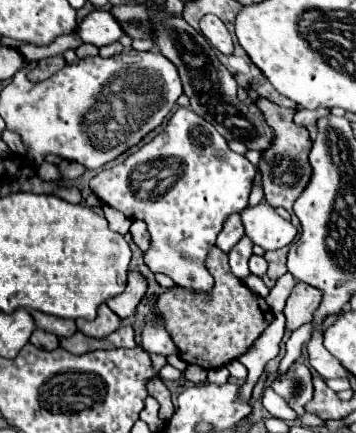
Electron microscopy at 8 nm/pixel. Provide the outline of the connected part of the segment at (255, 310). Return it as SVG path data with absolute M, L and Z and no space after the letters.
M213 246L205 258L205 266L215 278L215 286L209 294L193 294L181 290L179 286L173 286L155 302L159 316L149 318L147 322L163 324L169 330L181 360L187 364L197 364L205 370L213 370L243 356L271 324L273 312L259 294L253 294L237 276L233 276L227 264L227 254L217 246Z

